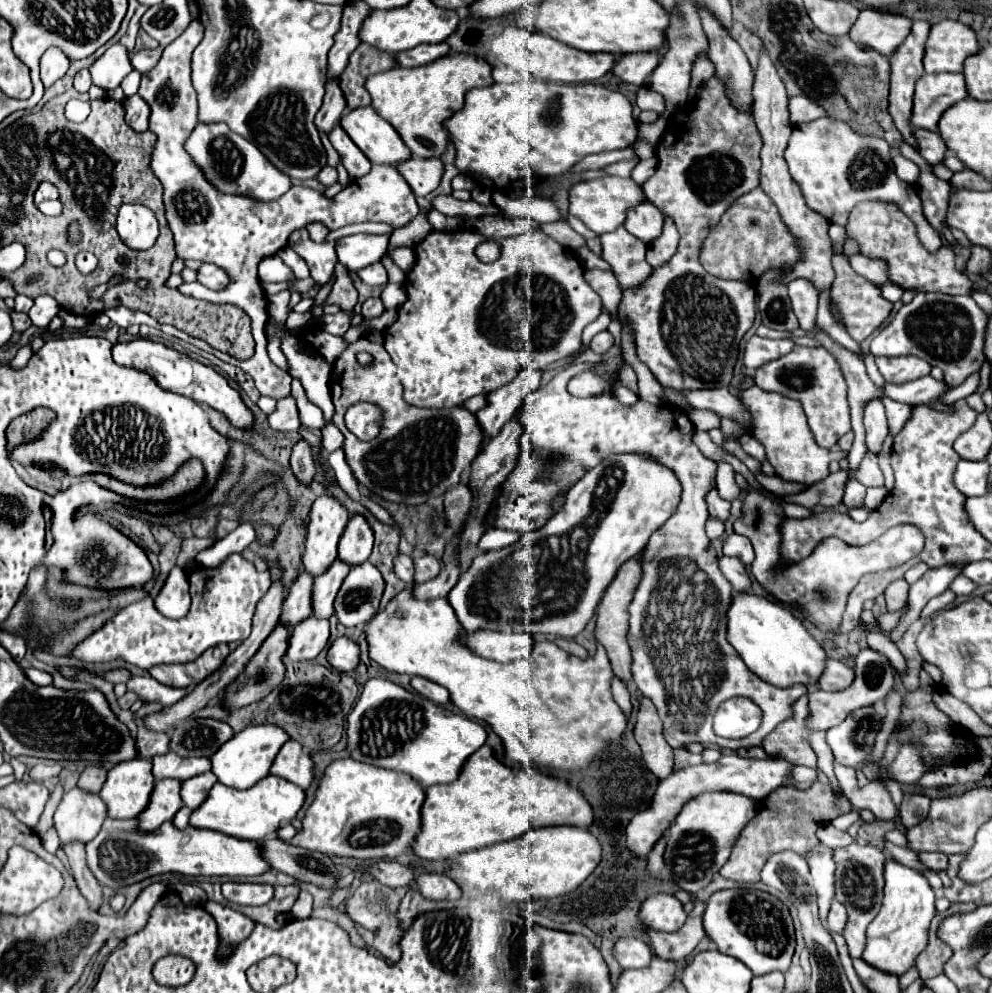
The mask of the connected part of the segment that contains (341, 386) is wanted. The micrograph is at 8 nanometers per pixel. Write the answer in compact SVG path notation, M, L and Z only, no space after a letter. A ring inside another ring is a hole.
M365 337L357 339L355 343L351 343L347 347L347 351L341 353L341 357L333 363L333 375L331 375L331 399L335 405L335 415L333 415L333 423L338 427L339 431L345 435L347 441L347 463L357 479L359 485L363 485L367 491L379 495L385 501L391 503L403 503L403 505L439 505L443 501L445 491L449 491L449 487L455 487L457 483L461 483L461 473L471 465L471 461L481 453L483 445L485 445L485 433L481 429L481 425L477 423L477 417L467 411L465 407L451 407L451 409L419 409L419 407L411 407L407 403L403 403L403 391L401 391L401 383L395 375L395 365L391 363L391 357L387 355L385 347L381 343L371 343ZM357 349L363 349L367 353L371 353L373 365L371 367L361 367L355 359ZM359 401L367 401L377 405L383 411L381 417L381 431L375 439L371 441L359 441L344 422L345 411L359 403Z

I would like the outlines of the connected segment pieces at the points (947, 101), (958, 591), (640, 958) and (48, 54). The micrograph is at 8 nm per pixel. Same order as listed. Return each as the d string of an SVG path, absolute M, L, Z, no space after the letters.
M925 73L915 85L913 127L937 131L941 115L957 101L967 97L965 77L961 73Z
M959 575L959 579L955 579L955 583L951 583L951 591L955 595L971 595L975 591L975 583L967 581L965 575Z
M625 937L625 939L619 939L615 943L613 955L615 955L615 959L619 961L621 967L625 967L625 969L639 969L639 967L647 967L651 963L653 951L651 951L651 947L643 939Z
M49 47L43 53L43 57L41 57L41 81L45 87L49 87L57 79L61 79L67 73L67 69L69 69L69 59L61 49Z

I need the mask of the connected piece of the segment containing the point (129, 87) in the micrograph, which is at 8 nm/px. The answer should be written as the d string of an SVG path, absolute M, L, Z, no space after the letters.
M133 69L133 71L131 71L131 73L121 81L121 89L123 89L123 93L125 93L127 97L135 95L137 89L139 89L139 81L141 81L141 73Z

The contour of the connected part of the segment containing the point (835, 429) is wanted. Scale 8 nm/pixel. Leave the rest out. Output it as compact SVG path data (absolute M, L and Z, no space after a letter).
M793 347L793 351L787 353L785 357L759 367L753 373L753 381L755 381L755 385L759 385L765 391L775 391L775 393L787 395L791 399L797 399L805 409L809 427L811 427L819 447L831 449L845 433L851 431L847 383L839 369L837 359L827 349Z

